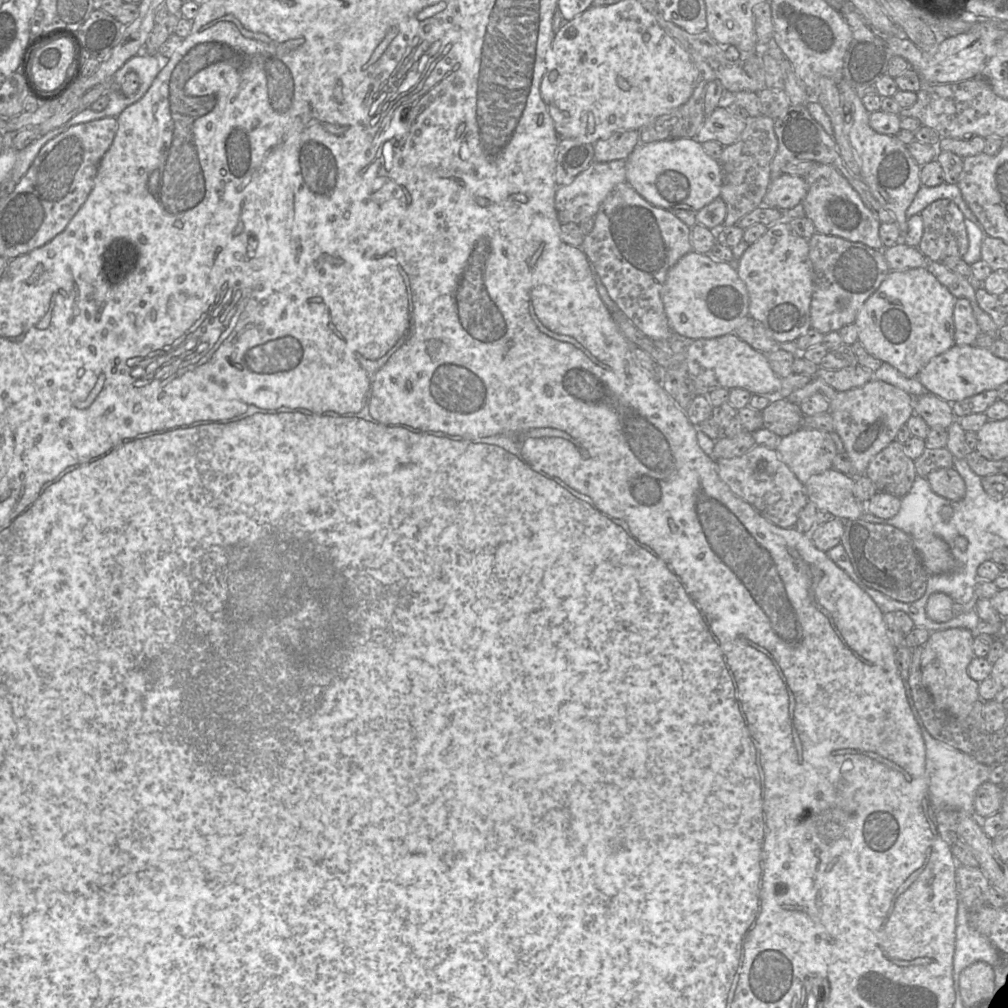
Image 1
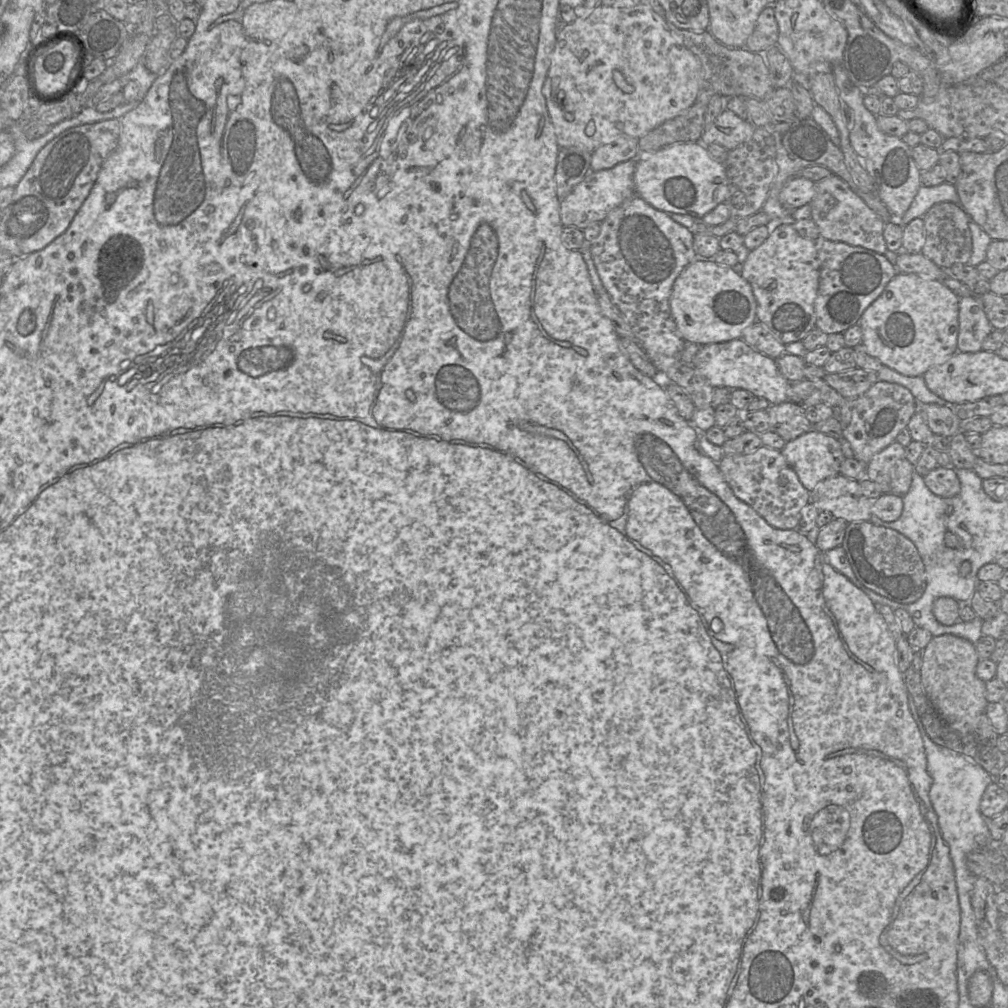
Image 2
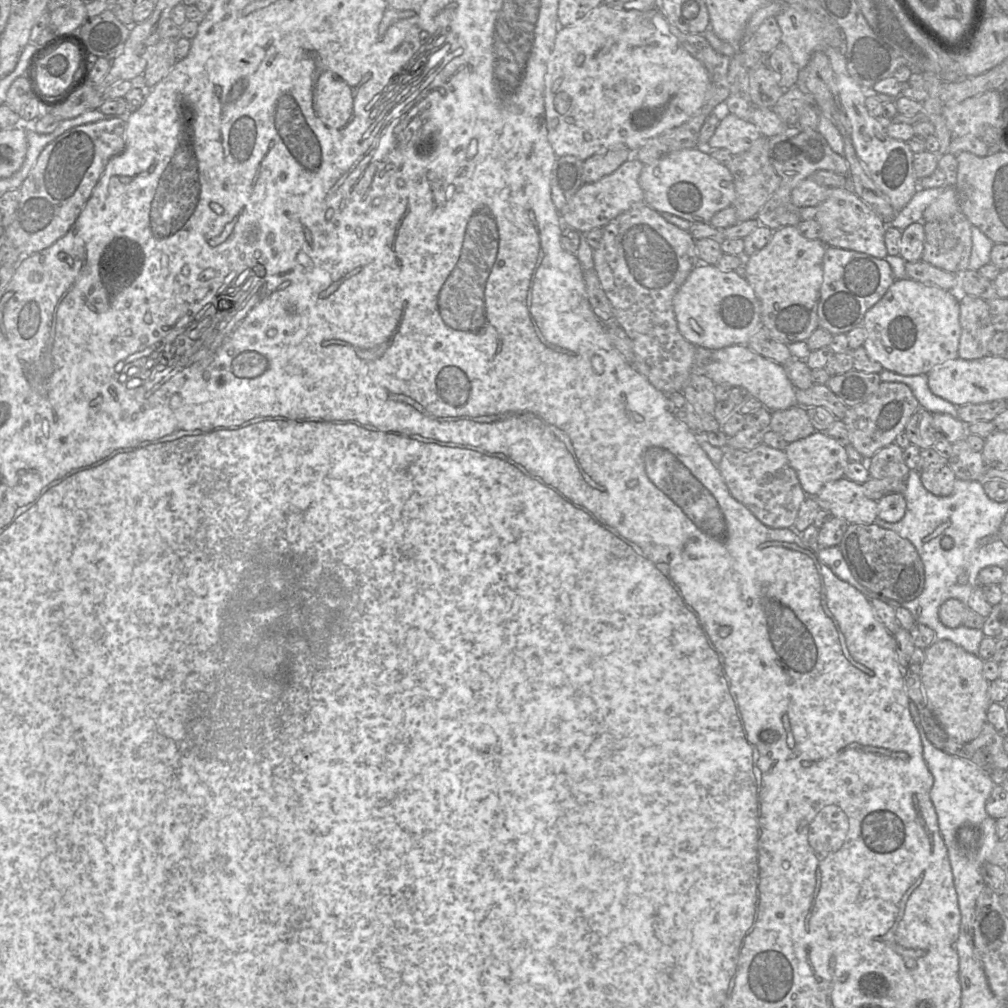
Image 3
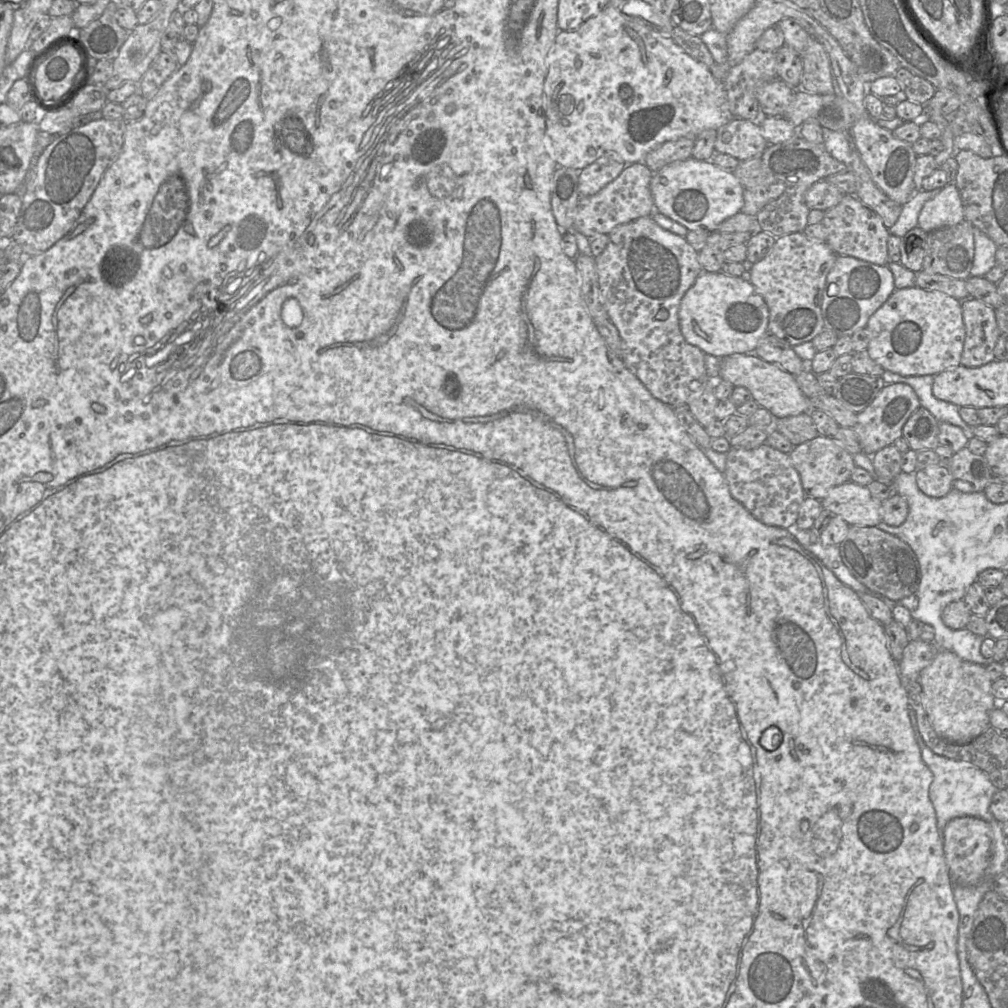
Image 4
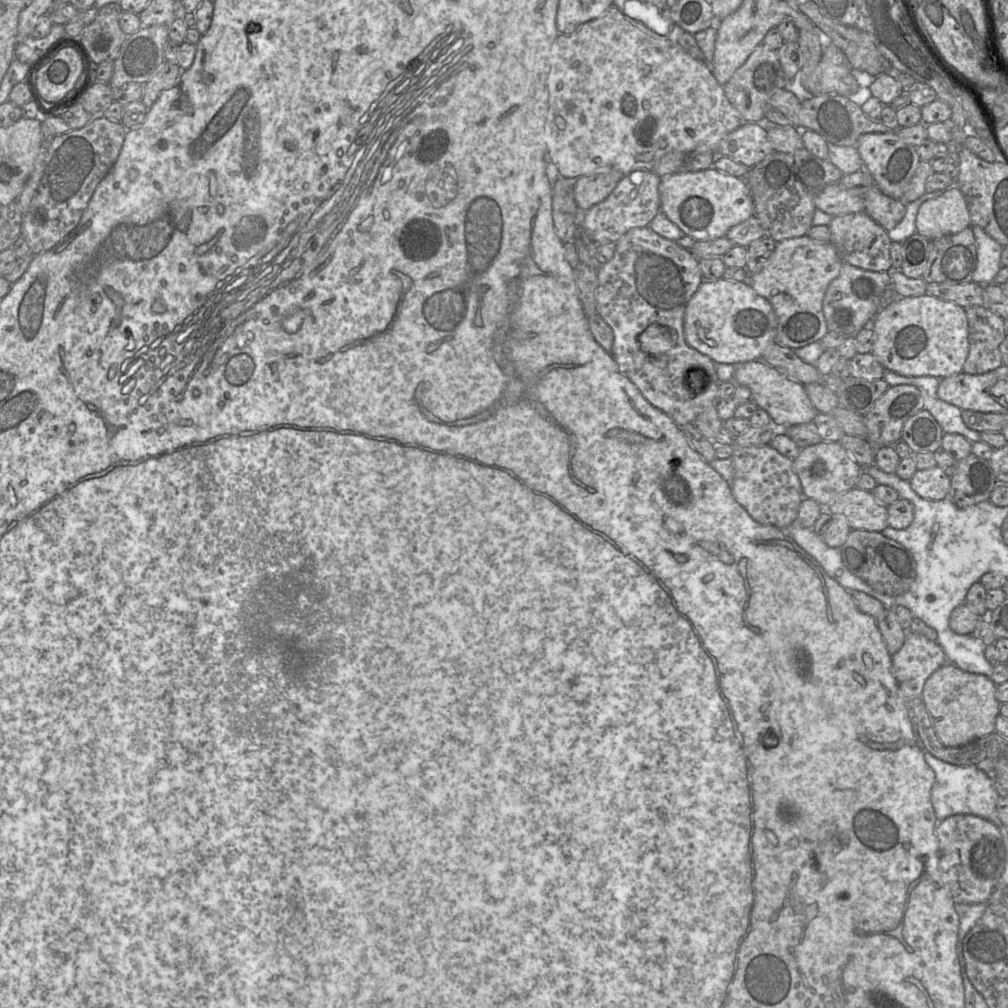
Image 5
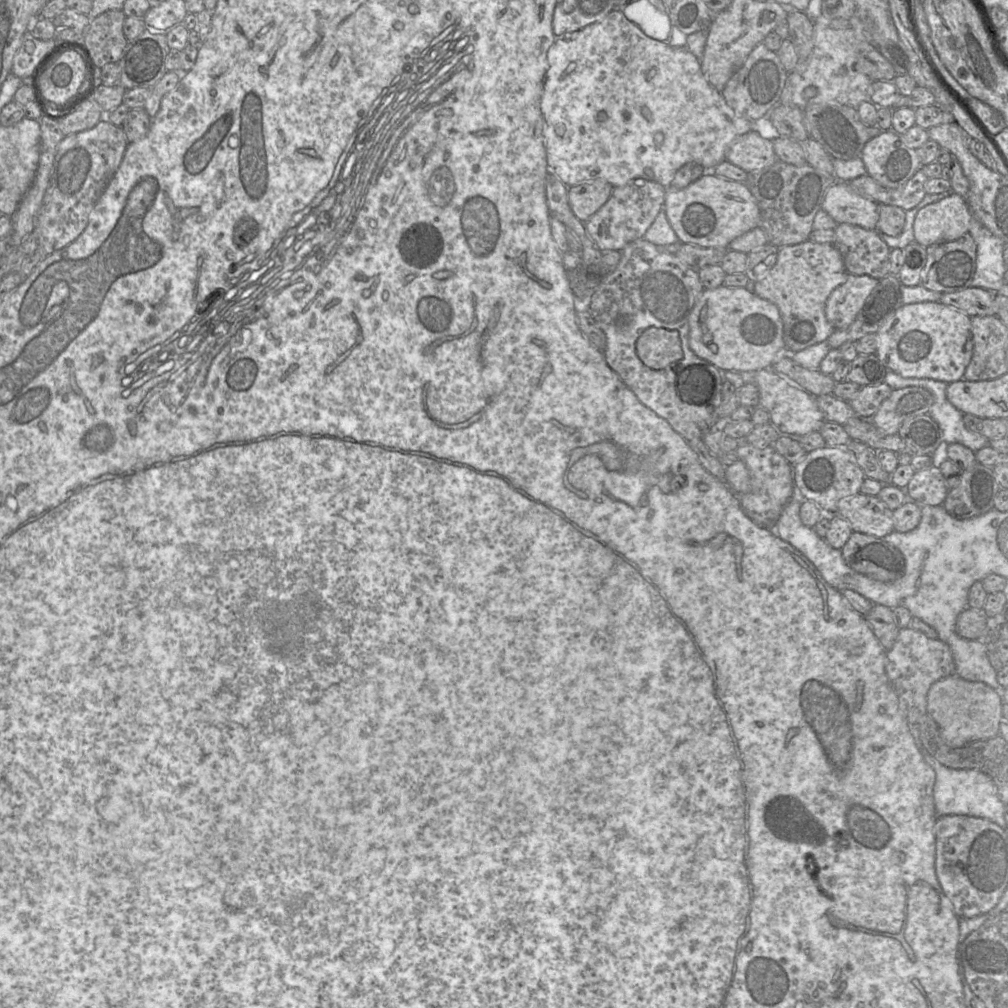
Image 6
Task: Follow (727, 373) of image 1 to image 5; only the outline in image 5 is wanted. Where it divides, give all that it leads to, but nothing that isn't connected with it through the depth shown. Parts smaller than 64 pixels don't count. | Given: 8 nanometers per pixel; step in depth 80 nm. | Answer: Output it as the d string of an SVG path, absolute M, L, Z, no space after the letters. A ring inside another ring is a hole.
M753 360L735 365L734 381L748 387L758 408L764 409L776 428L808 423L814 420L818 411L813 406L803 384L790 379L783 372L765 363Z

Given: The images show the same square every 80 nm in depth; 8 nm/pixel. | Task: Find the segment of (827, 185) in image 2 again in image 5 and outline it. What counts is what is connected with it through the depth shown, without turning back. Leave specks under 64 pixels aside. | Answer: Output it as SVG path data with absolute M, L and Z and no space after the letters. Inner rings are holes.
M866 211L834 216L828 227L831 232L829 242L835 247L843 262L870 271L887 272L891 270L891 240L887 231Z

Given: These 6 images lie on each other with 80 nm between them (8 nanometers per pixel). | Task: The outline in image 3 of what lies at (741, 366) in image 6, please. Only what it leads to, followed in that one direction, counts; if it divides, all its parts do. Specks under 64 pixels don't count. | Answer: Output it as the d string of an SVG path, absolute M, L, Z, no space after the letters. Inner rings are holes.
M700 263L679 288L673 308L682 336L695 348L717 350L745 344L761 327L760 303L746 279L735 271L722 271L717 265Z

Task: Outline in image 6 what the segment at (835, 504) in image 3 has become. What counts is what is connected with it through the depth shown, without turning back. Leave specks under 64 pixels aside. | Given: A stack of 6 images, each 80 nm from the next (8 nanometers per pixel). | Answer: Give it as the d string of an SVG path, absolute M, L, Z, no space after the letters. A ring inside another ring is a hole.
M859 492L844 497L836 512L850 523L854 532L883 538L894 531L893 511L877 496Z

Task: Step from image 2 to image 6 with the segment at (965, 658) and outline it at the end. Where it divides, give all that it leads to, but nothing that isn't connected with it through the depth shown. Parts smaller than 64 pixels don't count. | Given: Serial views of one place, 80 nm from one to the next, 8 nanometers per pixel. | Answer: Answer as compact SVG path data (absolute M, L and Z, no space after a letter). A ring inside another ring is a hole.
M957 674L933 683L927 694L927 713L937 723L945 744L952 748L998 736L1002 704L1001 691L983 682L965 680Z

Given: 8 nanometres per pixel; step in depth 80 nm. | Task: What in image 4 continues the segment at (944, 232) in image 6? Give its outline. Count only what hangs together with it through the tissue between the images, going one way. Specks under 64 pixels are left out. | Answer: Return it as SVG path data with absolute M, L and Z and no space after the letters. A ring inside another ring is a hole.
M954 183L947 184L933 199L928 200L918 217L918 226L925 232L952 226L963 221L963 205Z

